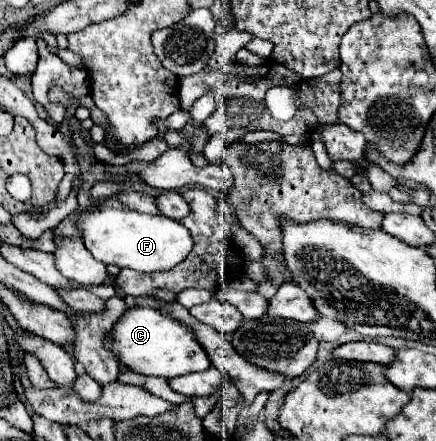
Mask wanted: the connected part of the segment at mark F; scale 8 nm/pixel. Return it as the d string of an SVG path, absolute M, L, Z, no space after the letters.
M106 197L102 205L98 203L94 209L88 209L78 215L78 229L82 233L82 241L86 249L104 265L118 265L136 269L142 273L166 271L186 259L192 251L190 231L162 215L146 215L124 207L118 199Z

